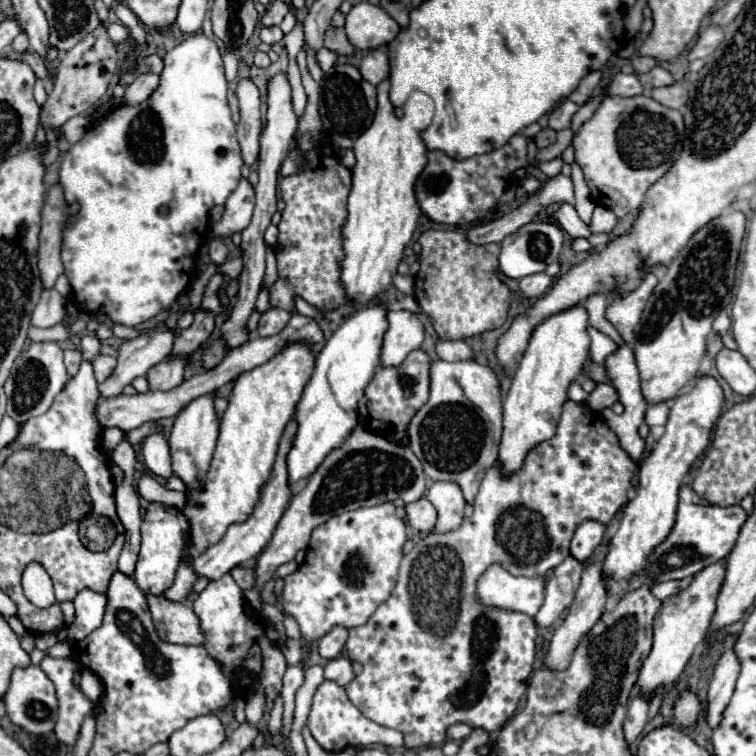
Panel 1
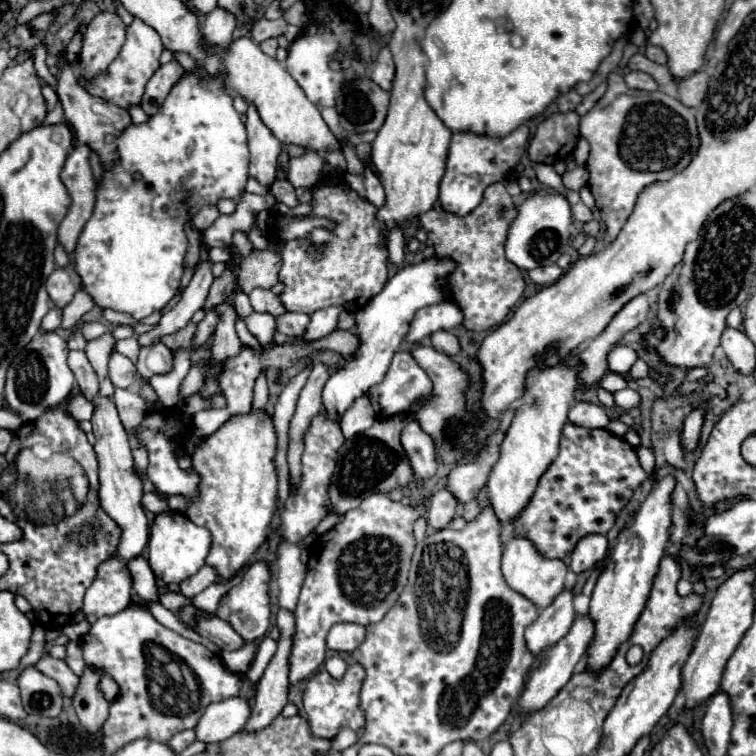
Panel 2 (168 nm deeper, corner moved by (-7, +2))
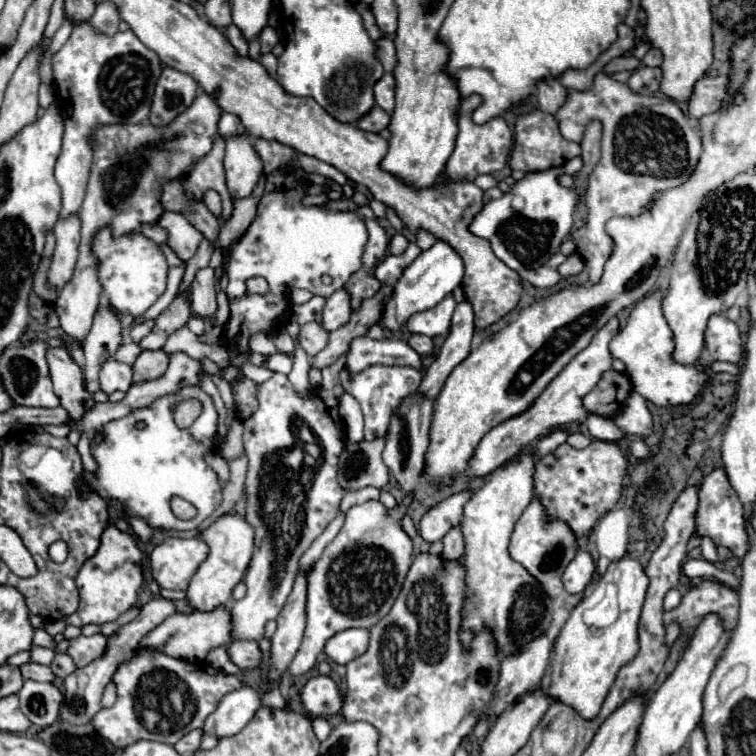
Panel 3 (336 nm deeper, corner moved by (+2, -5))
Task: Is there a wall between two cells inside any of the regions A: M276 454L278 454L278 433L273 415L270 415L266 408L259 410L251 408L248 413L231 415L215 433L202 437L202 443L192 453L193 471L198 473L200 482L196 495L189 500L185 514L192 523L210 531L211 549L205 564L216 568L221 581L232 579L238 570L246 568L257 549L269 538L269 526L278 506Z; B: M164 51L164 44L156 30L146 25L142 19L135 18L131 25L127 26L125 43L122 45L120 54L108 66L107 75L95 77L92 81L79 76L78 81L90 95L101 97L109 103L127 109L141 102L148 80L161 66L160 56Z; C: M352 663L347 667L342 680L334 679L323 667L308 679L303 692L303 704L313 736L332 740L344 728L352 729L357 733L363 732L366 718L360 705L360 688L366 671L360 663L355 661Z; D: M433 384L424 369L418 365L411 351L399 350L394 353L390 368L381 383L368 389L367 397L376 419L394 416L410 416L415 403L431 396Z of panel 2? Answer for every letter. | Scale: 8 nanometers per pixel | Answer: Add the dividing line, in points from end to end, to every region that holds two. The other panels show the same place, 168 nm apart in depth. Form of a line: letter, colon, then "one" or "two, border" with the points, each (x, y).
A: one
B: one
C: one
D: one

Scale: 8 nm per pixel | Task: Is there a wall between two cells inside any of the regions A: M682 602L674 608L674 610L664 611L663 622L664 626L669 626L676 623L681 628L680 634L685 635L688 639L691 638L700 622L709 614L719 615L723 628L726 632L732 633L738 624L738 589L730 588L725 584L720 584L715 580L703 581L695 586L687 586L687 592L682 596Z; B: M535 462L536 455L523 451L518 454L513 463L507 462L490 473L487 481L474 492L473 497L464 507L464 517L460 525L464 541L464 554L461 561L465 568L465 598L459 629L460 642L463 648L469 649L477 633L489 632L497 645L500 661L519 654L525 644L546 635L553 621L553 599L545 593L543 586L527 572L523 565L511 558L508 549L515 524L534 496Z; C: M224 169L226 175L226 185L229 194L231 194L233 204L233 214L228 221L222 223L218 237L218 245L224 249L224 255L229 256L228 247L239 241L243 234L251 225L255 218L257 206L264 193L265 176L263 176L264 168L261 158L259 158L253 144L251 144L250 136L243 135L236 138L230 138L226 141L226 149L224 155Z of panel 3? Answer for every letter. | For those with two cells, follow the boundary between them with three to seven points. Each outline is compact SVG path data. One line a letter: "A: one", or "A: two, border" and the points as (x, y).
A: one
B: one
C: two, border (262, 175), (247, 195), (232, 200)

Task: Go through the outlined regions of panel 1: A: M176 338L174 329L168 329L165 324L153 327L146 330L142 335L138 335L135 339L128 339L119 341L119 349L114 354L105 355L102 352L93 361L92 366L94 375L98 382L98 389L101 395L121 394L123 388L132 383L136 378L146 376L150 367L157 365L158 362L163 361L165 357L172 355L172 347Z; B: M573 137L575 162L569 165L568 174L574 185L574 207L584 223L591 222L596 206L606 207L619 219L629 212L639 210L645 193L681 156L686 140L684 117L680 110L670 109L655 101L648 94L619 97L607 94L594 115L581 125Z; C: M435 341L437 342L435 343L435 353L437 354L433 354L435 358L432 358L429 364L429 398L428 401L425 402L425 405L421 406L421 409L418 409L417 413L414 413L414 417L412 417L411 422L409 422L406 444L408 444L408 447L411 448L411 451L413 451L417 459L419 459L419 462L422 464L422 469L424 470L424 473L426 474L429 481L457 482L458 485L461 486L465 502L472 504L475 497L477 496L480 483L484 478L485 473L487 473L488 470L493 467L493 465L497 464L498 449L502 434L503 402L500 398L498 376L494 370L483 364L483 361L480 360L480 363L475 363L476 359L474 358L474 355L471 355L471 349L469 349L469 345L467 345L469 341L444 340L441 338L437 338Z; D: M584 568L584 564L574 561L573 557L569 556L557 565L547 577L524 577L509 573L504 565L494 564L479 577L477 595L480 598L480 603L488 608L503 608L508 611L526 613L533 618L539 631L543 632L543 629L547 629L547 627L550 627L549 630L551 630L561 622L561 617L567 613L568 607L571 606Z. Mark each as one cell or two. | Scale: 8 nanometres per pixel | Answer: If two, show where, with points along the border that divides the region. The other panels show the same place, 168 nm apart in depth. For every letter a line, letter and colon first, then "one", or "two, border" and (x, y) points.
A: two, border (114, 353), (117, 360), (116, 365), (109, 376), (98, 384)
B: two, border (575, 161), (582, 172), (584, 182), (588, 186), (590, 200), (595, 206)
C: two, border (435, 358), (450, 361), (474, 358)
D: two, border (547, 577), (542, 603), (537, 612), (531, 617)

